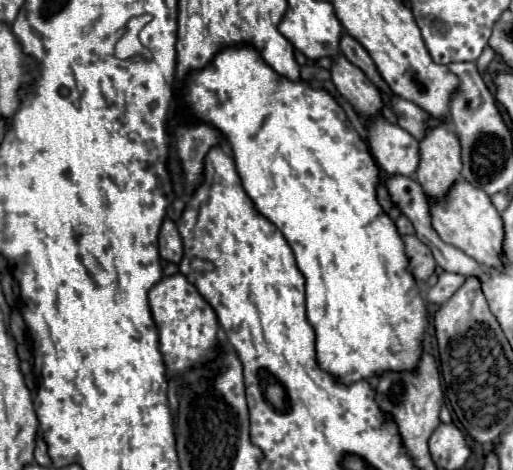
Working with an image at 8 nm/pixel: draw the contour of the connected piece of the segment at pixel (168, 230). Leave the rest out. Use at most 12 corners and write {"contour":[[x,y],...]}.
{"contour":[[165,218],[159,232],[159,254],[179,264],[183,240],[175,222]]}

